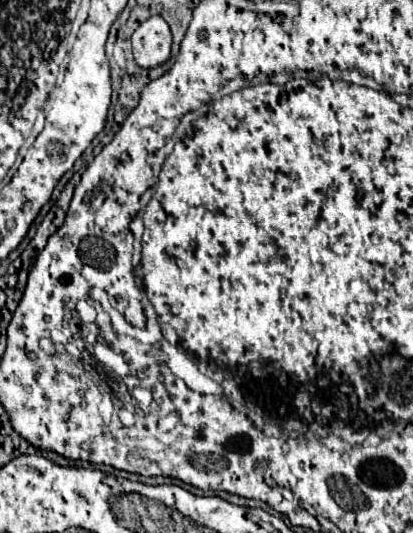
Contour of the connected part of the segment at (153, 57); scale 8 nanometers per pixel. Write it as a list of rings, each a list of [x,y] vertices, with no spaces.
[[[161,16],[147,18],[131,36],[133,56],[141,68],[163,64],[171,54],[171,30]]]

